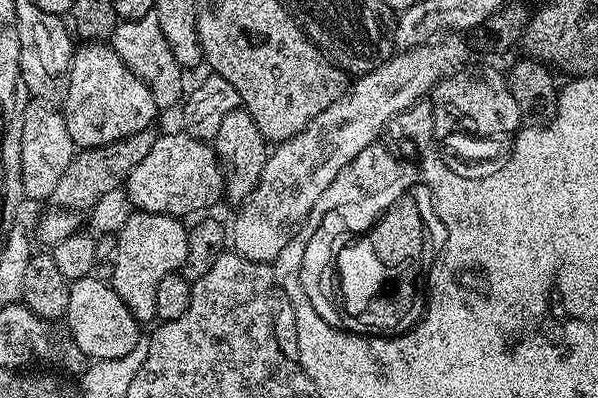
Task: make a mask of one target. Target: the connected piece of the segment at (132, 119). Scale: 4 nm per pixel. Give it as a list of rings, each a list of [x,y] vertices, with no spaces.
[[[82,43],[74,50],[74,57],[70,60],[70,78],[68,91],[64,102],[64,116],[68,135],[72,135],[75,146],[79,150],[104,147],[108,143],[116,143],[125,137],[131,137],[151,128],[155,123],[154,116],[159,116],[158,105],[152,99],[152,91],[138,76],[130,70],[116,55],[116,51],[106,43]]]

